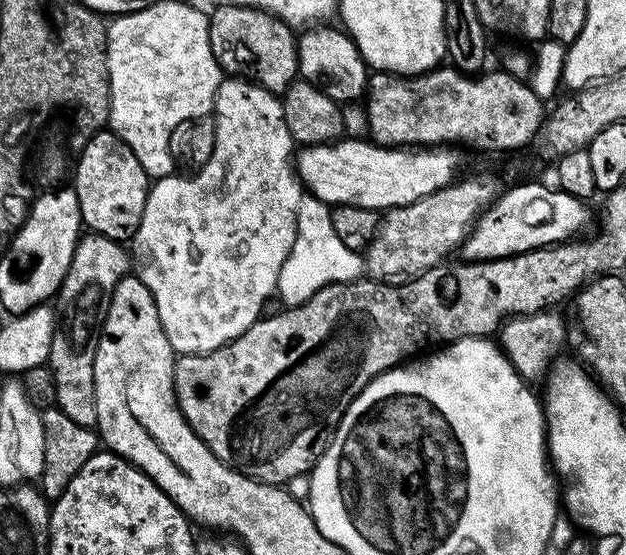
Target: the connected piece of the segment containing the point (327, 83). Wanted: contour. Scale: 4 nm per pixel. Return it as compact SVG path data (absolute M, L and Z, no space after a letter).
M311 26L297 36L298 73L305 82L316 85L320 93L332 97L339 105L353 103L366 94L368 64L347 32L330 26Z

